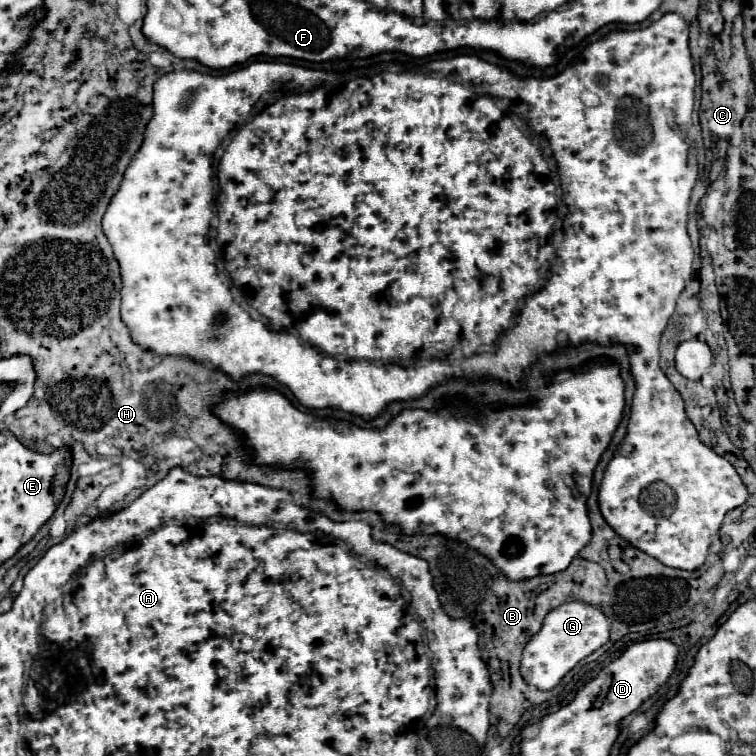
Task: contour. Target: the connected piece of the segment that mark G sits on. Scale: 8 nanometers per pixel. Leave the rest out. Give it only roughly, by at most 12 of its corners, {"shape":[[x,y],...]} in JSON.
{"shape":[[577,601],[545,617],[521,675],[553,689],[607,643],[601,609]]}

